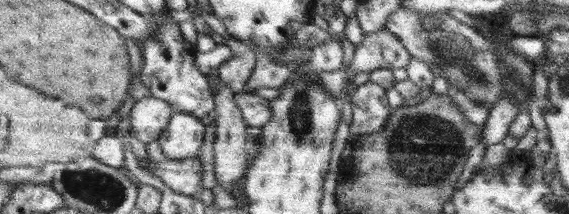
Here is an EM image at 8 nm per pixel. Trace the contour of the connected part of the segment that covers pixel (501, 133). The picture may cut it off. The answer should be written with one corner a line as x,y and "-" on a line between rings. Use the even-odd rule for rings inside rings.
499,99
488,110
488,118
482,126
481,144
491,146
502,142
508,136
508,129
516,118
516,105
510,99

